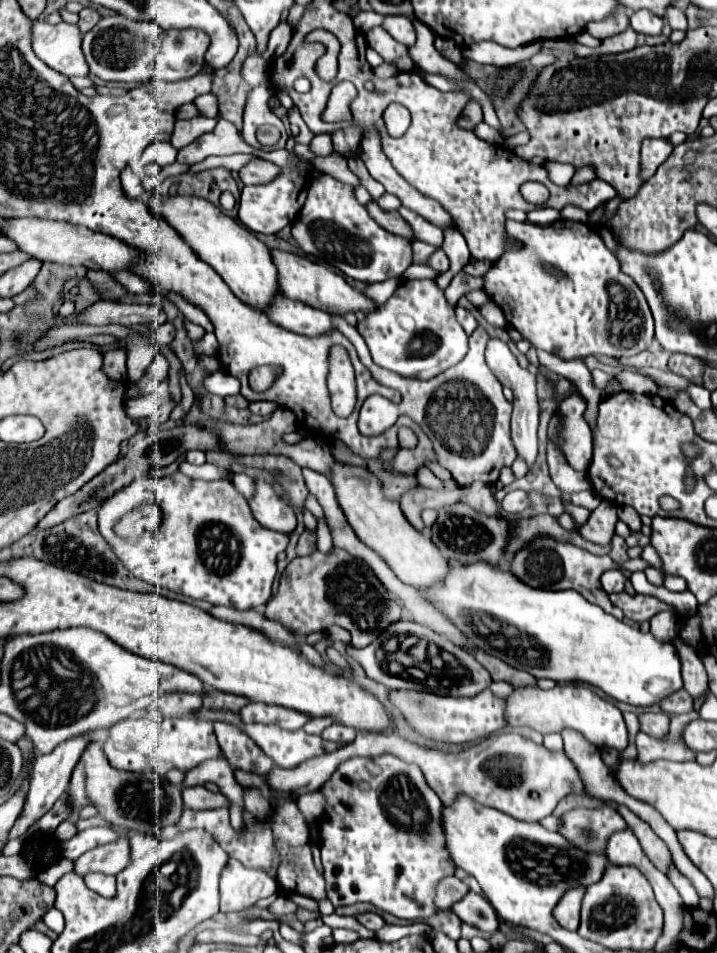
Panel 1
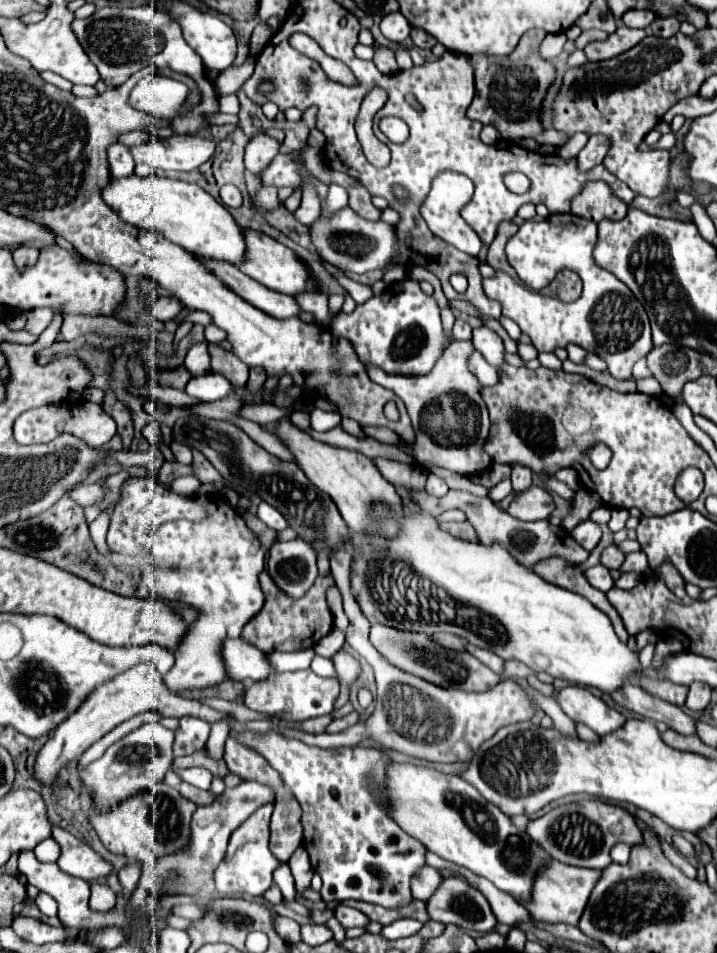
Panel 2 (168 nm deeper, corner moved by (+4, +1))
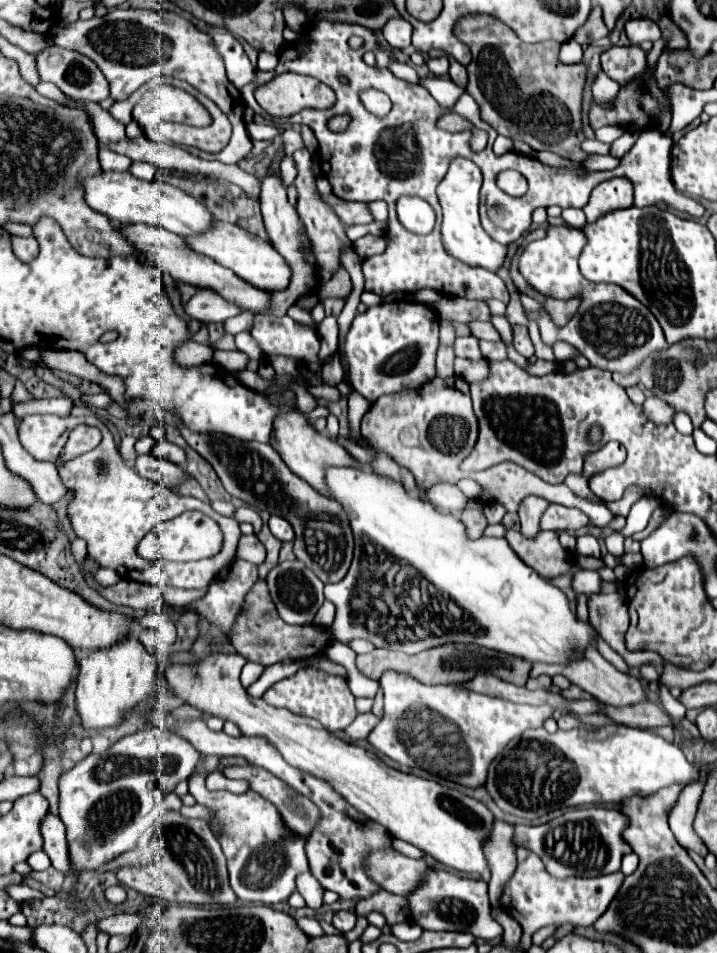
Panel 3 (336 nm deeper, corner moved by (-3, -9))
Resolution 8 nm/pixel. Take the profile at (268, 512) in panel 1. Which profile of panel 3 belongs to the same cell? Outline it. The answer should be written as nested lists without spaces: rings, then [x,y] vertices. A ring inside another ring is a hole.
[[[271,516],[269,518],[269,528],[271,528],[271,534],[279,540],[293,540],[293,528],[287,520],[283,520],[281,516]]]

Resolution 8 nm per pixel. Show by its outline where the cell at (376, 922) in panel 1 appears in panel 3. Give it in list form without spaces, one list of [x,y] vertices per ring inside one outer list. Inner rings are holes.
[[[341,910],[341,912],[335,912],[333,916],[333,926],[339,930],[339,932],[349,932],[355,928],[355,922],[357,922],[357,916],[353,912],[347,912],[347,910]]]

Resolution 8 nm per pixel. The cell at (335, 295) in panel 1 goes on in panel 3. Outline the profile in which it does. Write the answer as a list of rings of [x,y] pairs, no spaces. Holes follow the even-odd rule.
[[[217,222],[213,226],[213,230],[207,232],[205,236],[191,236],[191,238],[185,238],[185,242],[195,252],[213,258],[215,262],[233,270],[239,278],[243,278],[249,284],[255,284],[261,290],[283,292],[289,286],[291,268],[289,268],[289,264],[285,264],[285,258],[281,258],[281,254],[275,248],[271,248],[271,244],[267,240],[257,240],[257,236],[245,232],[243,228],[239,228],[235,224]]]

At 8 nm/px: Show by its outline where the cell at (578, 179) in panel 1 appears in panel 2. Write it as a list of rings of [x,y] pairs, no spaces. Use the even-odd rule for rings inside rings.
[[[602,134],[590,136],[584,150],[578,154],[578,166],[582,166],[584,170],[590,170],[594,164],[604,160],[608,150],[610,150],[610,140],[606,136],[602,136]]]

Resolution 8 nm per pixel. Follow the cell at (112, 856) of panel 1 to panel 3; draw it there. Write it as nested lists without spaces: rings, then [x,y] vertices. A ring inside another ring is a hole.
[[[49,812],[41,824],[41,834],[45,840],[43,850],[51,858],[53,868],[63,874],[77,876],[77,872],[73,872],[73,864],[69,868],[69,846],[65,840],[65,824],[61,824],[61,818]]]

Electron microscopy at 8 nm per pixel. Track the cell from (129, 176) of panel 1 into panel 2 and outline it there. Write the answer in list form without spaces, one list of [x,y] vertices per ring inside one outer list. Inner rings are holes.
[[[118,142],[108,148],[108,166],[112,178],[124,178],[134,174],[134,160],[130,156],[130,150]]]

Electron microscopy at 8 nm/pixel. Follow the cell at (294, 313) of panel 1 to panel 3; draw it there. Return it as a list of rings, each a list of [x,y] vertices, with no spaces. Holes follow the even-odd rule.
[[[145,224],[121,226],[121,230],[123,230],[123,234],[133,244],[137,244],[137,248],[141,248],[141,252],[145,252],[145,256],[149,260],[153,260],[159,266],[159,270],[169,272],[173,276],[173,280],[187,282],[187,284],[197,286],[197,288],[213,290],[213,292],[221,294],[221,298],[225,298],[227,302],[239,306],[241,310],[253,312],[253,314],[263,314],[265,310],[271,308],[271,296],[269,296],[269,292],[259,290],[257,286],[253,286],[249,282],[237,278],[237,274],[233,274],[225,266],[213,262],[213,258],[189,250],[189,246],[185,244],[185,240],[181,236],[177,236],[177,234],[173,234],[173,232],[165,230],[165,228],[153,228],[153,226],[145,226]]]

